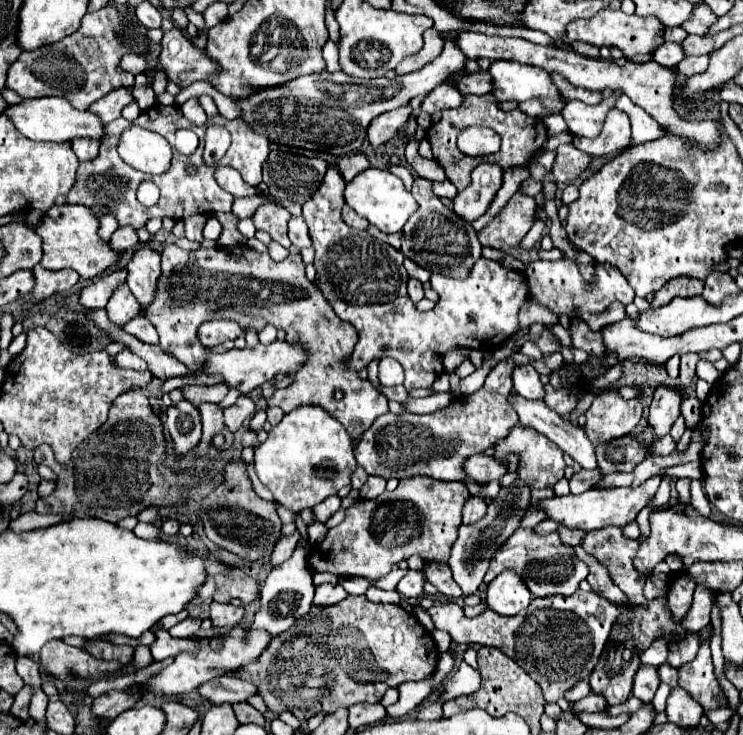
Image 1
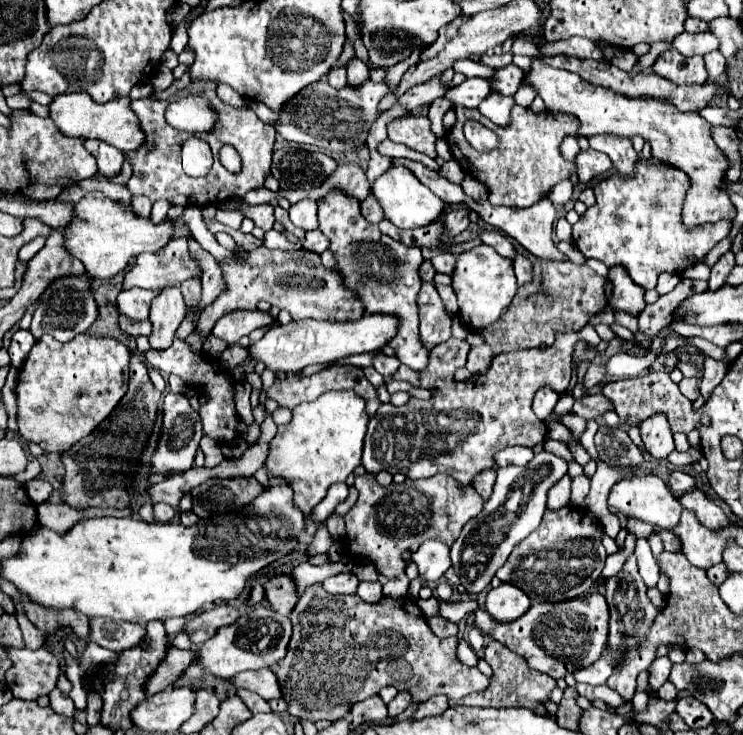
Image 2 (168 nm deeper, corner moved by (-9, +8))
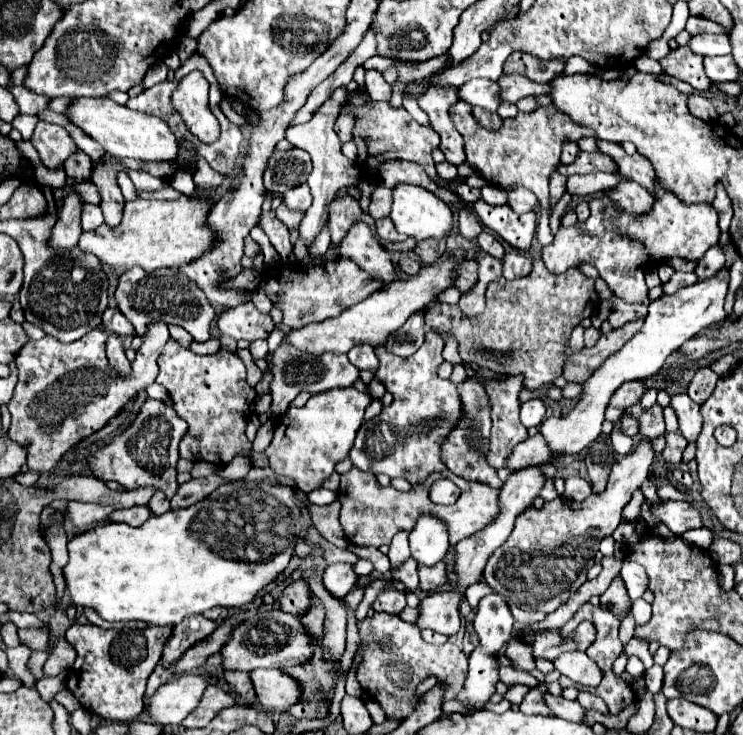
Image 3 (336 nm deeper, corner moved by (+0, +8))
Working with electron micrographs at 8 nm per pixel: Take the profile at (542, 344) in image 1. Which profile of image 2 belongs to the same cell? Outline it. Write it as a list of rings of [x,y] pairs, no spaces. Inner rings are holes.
[[[585,326],[579,332],[559,332],[555,334],[555,342],[553,346],[549,346],[547,350],[537,350],[537,348],[529,348],[529,350],[513,350],[513,352],[503,352],[499,356],[493,358],[489,370],[485,374],[474,375],[465,382],[455,382],[453,380],[453,372],[461,366],[465,366],[467,360],[467,352],[469,352],[469,344],[465,340],[457,340],[451,338],[443,344],[437,344],[431,350],[431,360],[429,366],[423,372],[411,372],[411,368],[401,366],[399,372],[395,372],[397,380],[407,380],[411,384],[421,384],[421,388],[439,388],[439,392],[435,396],[431,396],[429,402],[409,402],[405,406],[381,406],[379,412],[369,420],[369,430],[365,436],[365,446],[363,446],[363,466],[367,472],[379,472],[379,470],[389,470],[393,472],[401,472],[407,478],[431,478],[437,472],[439,474],[447,474],[451,478],[455,478],[461,486],[469,486],[471,480],[483,472],[493,468],[493,454],[499,452],[499,448],[505,446],[529,446],[533,448],[535,444],[539,444],[541,440],[545,440],[547,436],[547,426],[545,422],[541,422],[535,414],[533,414],[533,396],[539,388],[543,386],[553,386],[555,390],[565,390],[569,386],[571,380],[571,356],[575,350],[575,344],[579,340],[587,340],[593,346],[597,346],[601,342],[599,334],[595,332],[595,328]],[[435,412],[437,416],[437,424],[441,430],[441,436],[447,440],[447,444],[435,444]]]

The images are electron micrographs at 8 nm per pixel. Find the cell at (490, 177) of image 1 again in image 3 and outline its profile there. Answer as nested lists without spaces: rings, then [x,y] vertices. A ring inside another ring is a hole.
[[[422,240],[416,244],[414,252],[420,256],[422,264],[430,266],[434,264],[438,258],[442,258],[442,254],[446,252],[446,240]]]

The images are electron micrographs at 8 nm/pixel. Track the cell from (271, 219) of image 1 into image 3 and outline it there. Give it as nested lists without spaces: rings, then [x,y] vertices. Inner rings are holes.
[[[280,204],[278,210],[276,210],[276,216],[278,216],[290,230],[296,230],[304,214],[302,214],[300,210],[292,210],[292,208],[288,208],[286,204]]]

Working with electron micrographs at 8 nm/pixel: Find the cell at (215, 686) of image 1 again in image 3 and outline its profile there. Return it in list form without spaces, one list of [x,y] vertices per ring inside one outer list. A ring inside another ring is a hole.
[[[254,670],[250,672],[258,702],[268,712],[286,712],[302,698],[302,686],[282,670]]]

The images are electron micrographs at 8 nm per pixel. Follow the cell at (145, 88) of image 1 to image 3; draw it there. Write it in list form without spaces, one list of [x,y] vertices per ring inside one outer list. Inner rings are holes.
[[[76,98],[74,104],[66,110],[66,116],[82,128],[90,138],[94,138],[110,156],[116,158],[138,158],[138,160],[176,160],[178,158],[178,140],[172,134],[170,126],[158,116],[134,112],[126,106],[120,106],[106,98]]]

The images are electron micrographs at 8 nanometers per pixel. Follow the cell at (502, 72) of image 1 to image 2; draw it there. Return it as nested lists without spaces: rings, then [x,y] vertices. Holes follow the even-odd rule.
[[[541,58],[531,60],[531,68],[525,72],[523,84],[531,86],[543,98],[547,110],[575,114],[581,120],[581,136],[589,138],[591,134],[615,134],[631,138],[641,134],[645,140],[649,140],[657,160],[677,166],[689,174],[691,188],[683,208],[683,224],[687,228],[699,224],[699,214],[693,214],[693,196],[695,200],[703,202],[703,206],[707,204],[707,192],[715,192],[715,178],[725,176],[727,158],[711,140],[711,124],[697,112],[679,112],[669,104],[661,104],[661,100],[629,100],[627,96],[619,96],[607,88],[595,88],[573,72],[551,68]]]

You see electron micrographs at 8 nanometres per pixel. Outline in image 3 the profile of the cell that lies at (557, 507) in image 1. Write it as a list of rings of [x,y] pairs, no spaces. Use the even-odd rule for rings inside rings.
[[[666,500],[660,506],[652,508],[652,514],[666,524],[674,534],[684,534],[692,528],[702,528],[702,516],[700,510],[688,502],[674,502],[674,500]]]

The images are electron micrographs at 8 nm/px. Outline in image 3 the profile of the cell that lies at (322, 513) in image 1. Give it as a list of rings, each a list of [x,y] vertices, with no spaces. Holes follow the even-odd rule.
[[[318,488],[318,490],[308,494],[308,500],[314,500],[314,504],[324,504],[326,506],[326,504],[336,502],[336,492],[330,492],[326,488]]]

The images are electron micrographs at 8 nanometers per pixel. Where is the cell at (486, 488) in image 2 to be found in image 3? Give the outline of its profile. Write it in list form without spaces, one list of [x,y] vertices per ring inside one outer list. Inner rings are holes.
[[[468,376],[462,384],[458,384],[458,394],[460,394],[460,402],[462,402],[462,418],[458,420],[458,424],[450,430],[450,434],[442,442],[442,462],[450,472],[454,472],[456,476],[460,476],[464,480],[482,482],[492,488],[500,488],[502,482],[498,478],[498,472],[486,460],[486,454],[490,448],[492,420],[490,420],[490,398],[484,390],[484,384],[480,384],[478,380]]]

